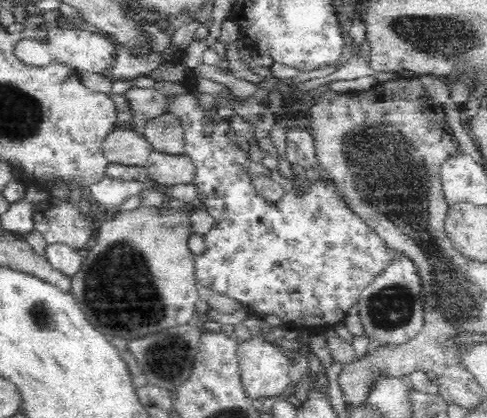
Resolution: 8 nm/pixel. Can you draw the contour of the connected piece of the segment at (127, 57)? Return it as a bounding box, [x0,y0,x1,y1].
[103,45,162,82]

